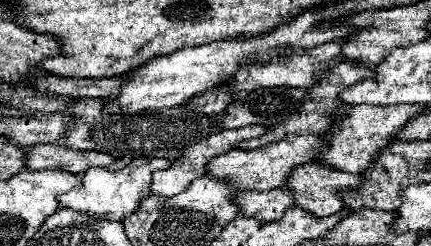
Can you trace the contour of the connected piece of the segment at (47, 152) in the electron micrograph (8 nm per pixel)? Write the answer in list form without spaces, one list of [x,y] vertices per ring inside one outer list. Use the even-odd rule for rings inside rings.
[[[32,145],[24,149],[26,167],[34,171],[60,169],[68,173],[82,173],[90,167],[108,167],[114,163],[114,157],[98,151],[76,151],[54,145]]]

